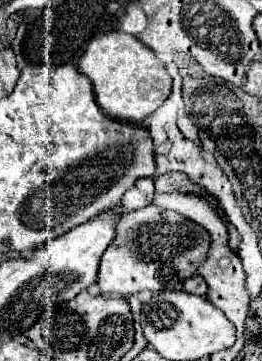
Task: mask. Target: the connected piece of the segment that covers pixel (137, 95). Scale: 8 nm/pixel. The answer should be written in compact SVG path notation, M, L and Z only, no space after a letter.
M107 31L91 39L79 59L79 71L91 79L99 107L117 121L141 123L159 105L163 105L171 93L171 75L165 65L147 45L123 31Z

